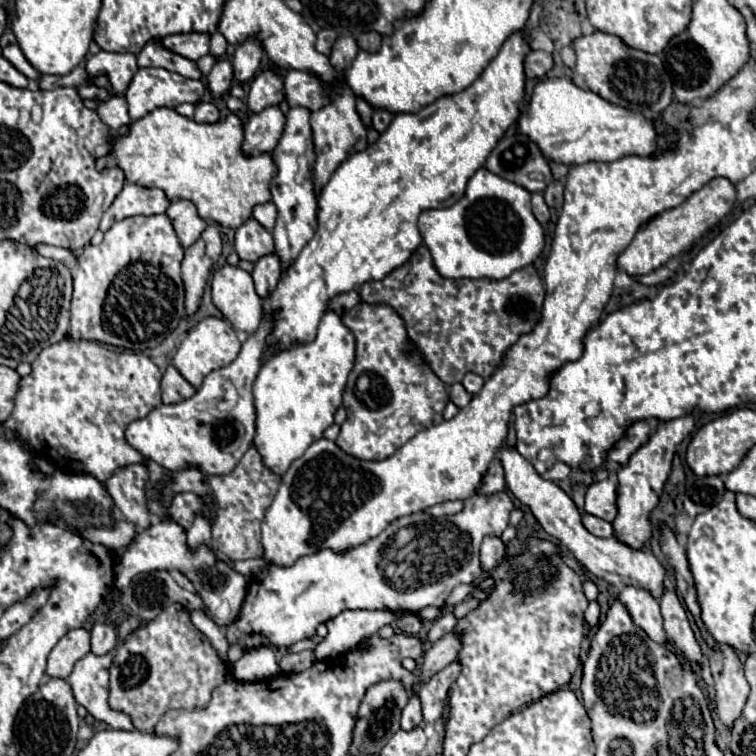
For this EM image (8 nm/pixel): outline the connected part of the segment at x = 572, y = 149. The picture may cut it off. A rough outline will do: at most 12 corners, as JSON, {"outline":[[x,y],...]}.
{"outline":[[568,78],[538,82],[516,126],[546,158],[662,152],[652,118]]}

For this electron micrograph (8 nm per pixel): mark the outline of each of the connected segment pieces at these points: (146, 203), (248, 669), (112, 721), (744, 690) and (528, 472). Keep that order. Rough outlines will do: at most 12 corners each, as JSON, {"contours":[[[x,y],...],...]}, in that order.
{"contours":[[[128,182],[104,212],[100,230],[130,216],[164,214],[160,188]],[[270,646],[250,648],[232,664],[242,682],[270,680],[280,674]],[[116,648],[86,654],[70,674],[74,698],[112,728],[122,716],[108,706],[108,668]],[[730,646],[710,654],[716,712],[732,732],[742,716],[748,682]],[[516,448],[498,450],[506,488],[582,566],[618,590],[662,596],[648,550],[584,528],[576,504]]]}

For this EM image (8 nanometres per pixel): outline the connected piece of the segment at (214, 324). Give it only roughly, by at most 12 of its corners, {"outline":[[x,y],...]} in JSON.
{"outline":[[228,320],[188,330],[172,366],[194,386],[236,360],[242,344]]}

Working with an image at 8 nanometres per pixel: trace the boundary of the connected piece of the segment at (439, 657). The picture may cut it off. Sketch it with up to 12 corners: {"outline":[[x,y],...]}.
{"outline":[[448,632],[424,656],[422,680],[430,680],[458,654],[460,642]]}

